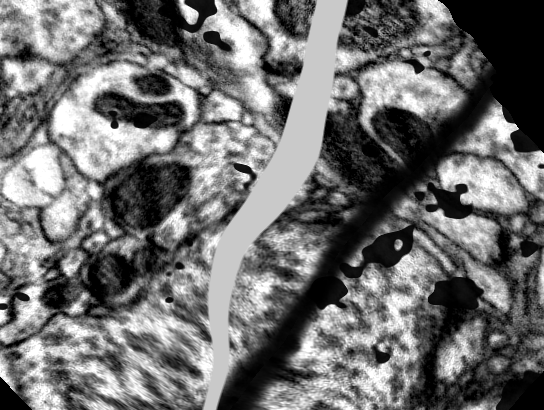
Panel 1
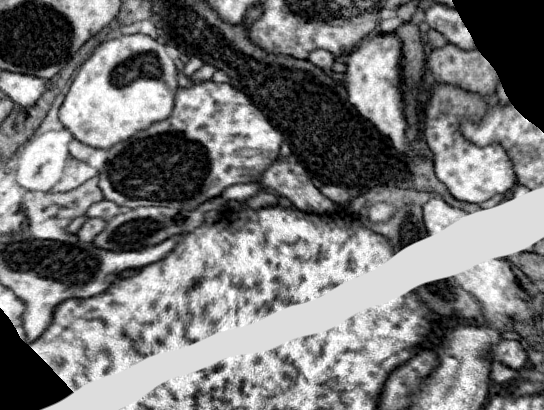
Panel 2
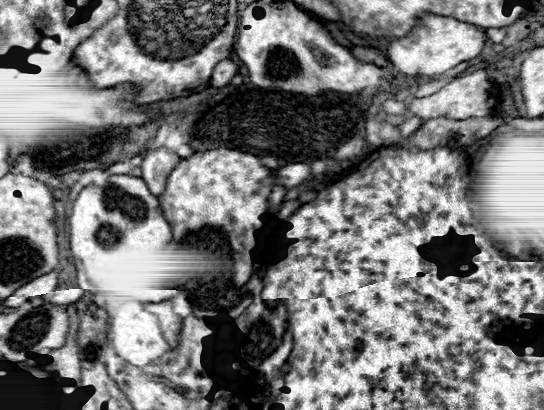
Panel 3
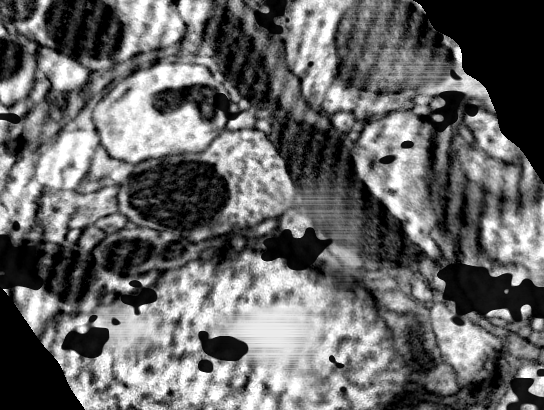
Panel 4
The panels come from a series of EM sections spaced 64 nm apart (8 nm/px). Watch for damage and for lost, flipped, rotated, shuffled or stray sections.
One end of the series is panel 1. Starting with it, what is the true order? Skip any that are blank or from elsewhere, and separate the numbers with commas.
1, 3, 4, 2

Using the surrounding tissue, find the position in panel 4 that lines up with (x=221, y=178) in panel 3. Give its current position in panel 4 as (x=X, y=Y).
(x=263, y=174)

